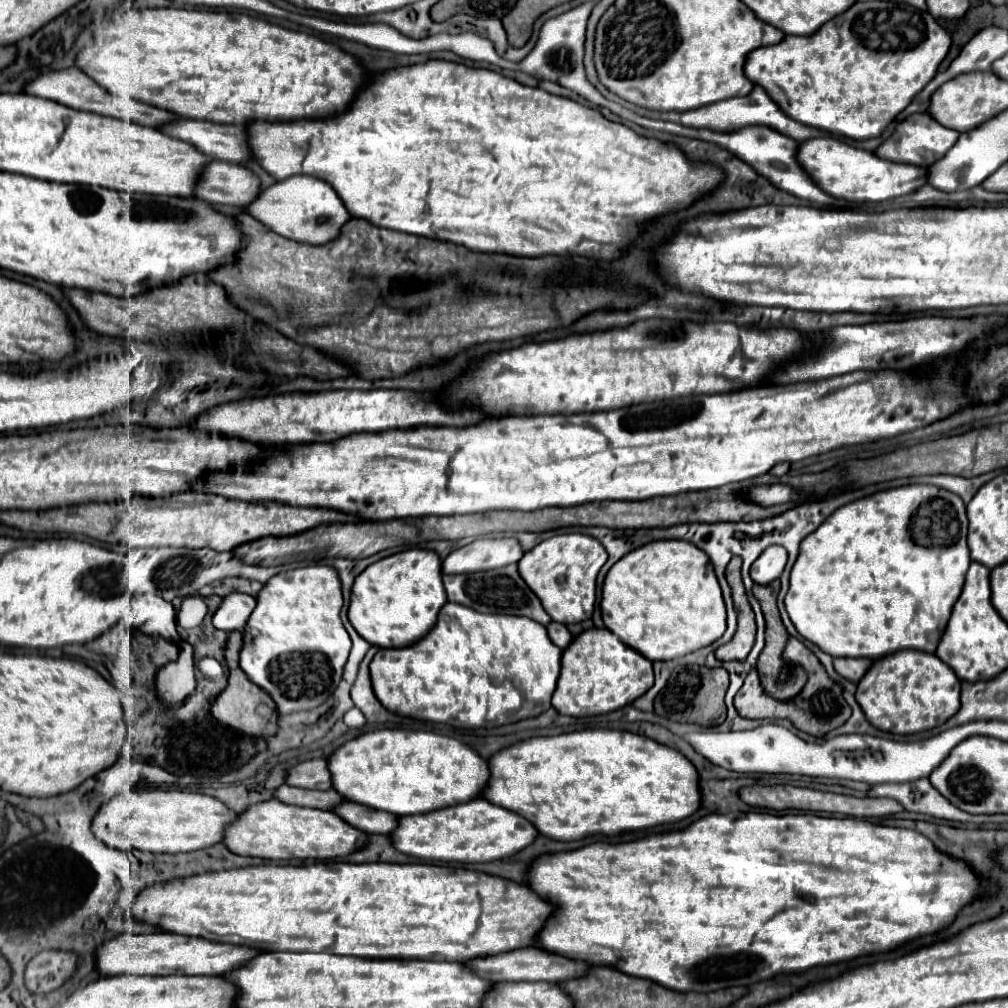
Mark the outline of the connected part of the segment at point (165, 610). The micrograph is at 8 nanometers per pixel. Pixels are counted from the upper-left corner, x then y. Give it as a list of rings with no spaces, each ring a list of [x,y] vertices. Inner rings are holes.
[[[141,594],[131,600],[135,626],[147,636],[161,636],[169,642],[179,642],[173,604],[157,594]]]

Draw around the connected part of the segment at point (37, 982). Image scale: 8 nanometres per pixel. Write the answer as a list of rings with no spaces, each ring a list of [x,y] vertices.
[[[47,950],[37,954],[25,970],[25,986],[35,994],[47,994],[59,988],[75,972],[77,958],[73,952]]]

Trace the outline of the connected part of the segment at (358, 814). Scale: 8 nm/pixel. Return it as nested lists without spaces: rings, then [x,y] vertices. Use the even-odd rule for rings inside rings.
[[[345,802],[341,804],[341,808],[331,810],[341,820],[345,820],[351,826],[357,826],[361,832],[367,834],[389,834],[397,826],[397,816],[355,802]]]

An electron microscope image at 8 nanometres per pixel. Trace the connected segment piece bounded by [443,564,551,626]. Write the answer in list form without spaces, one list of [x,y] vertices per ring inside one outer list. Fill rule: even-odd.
[[[509,564],[497,570],[487,572],[475,572],[475,574],[459,574],[459,576],[443,576],[445,592],[449,602],[463,604],[467,608],[473,608],[477,612],[491,612],[491,614],[515,614],[515,616],[527,616],[543,626],[551,622],[549,614],[543,610],[539,598],[529,590],[529,586],[523,582],[523,578],[517,572],[517,564]]]

